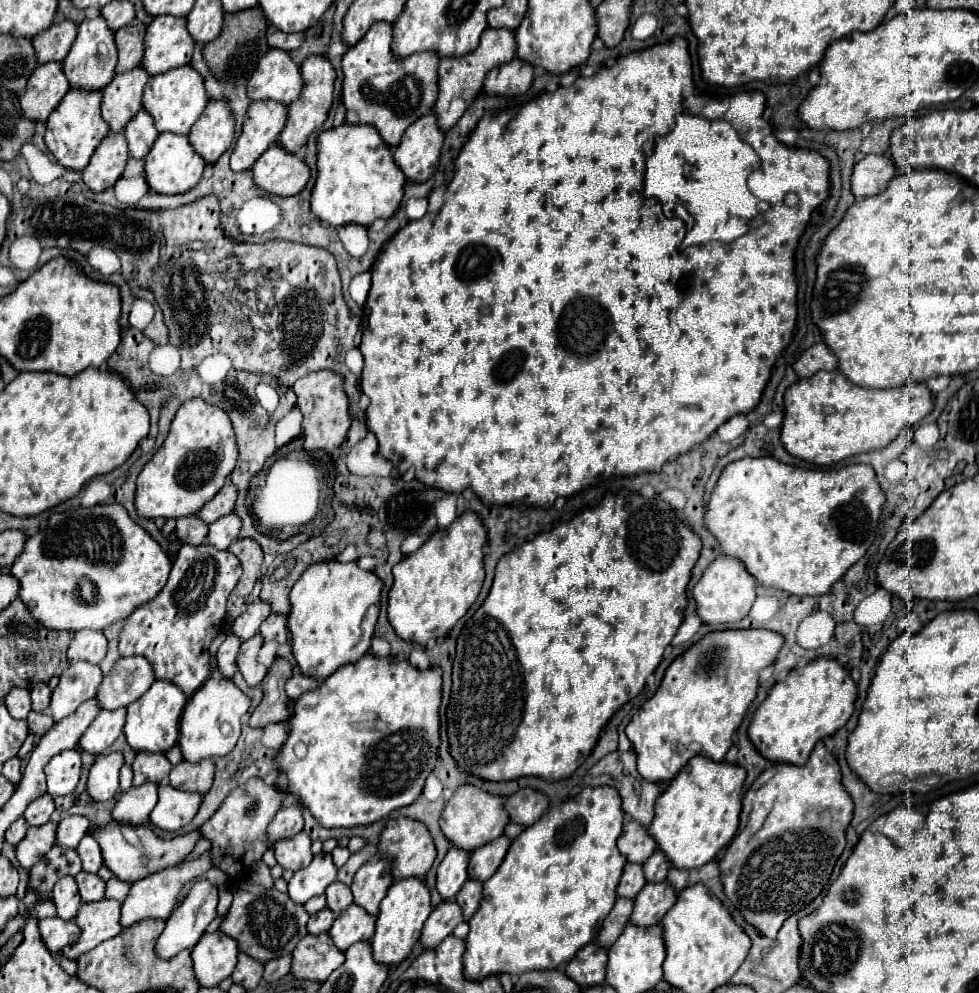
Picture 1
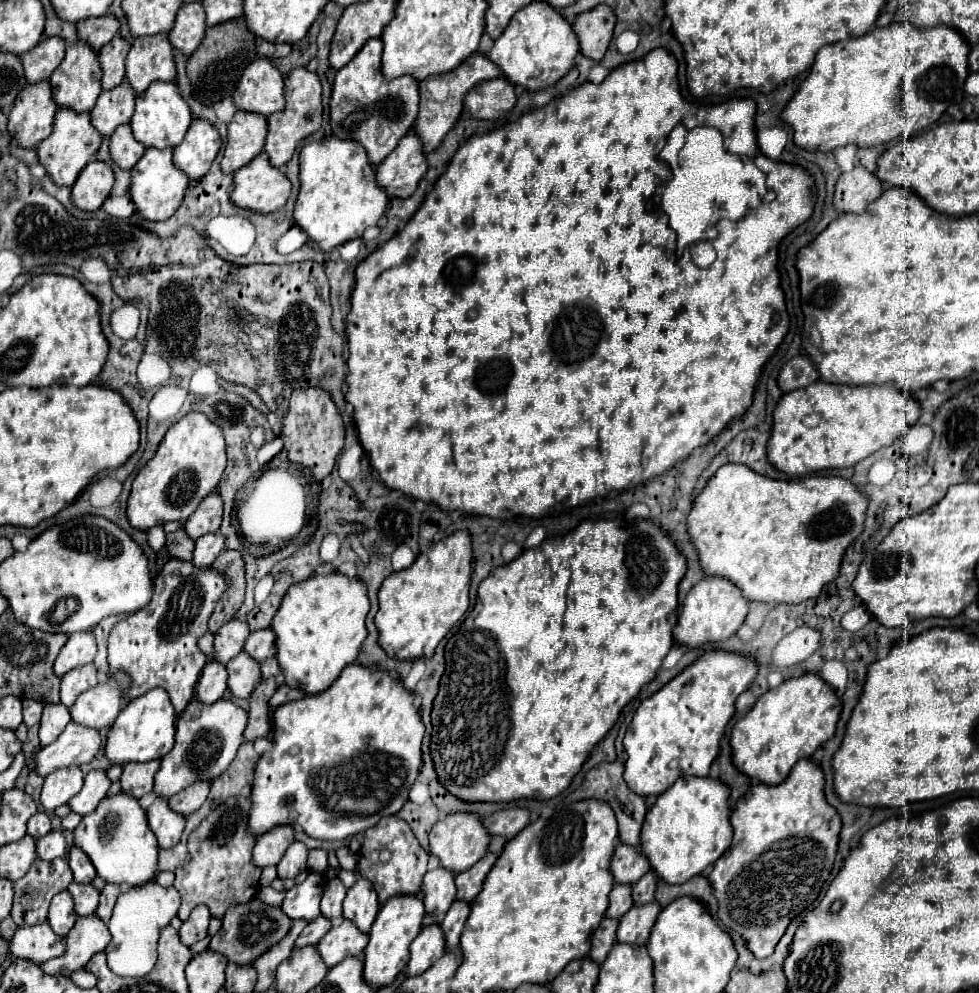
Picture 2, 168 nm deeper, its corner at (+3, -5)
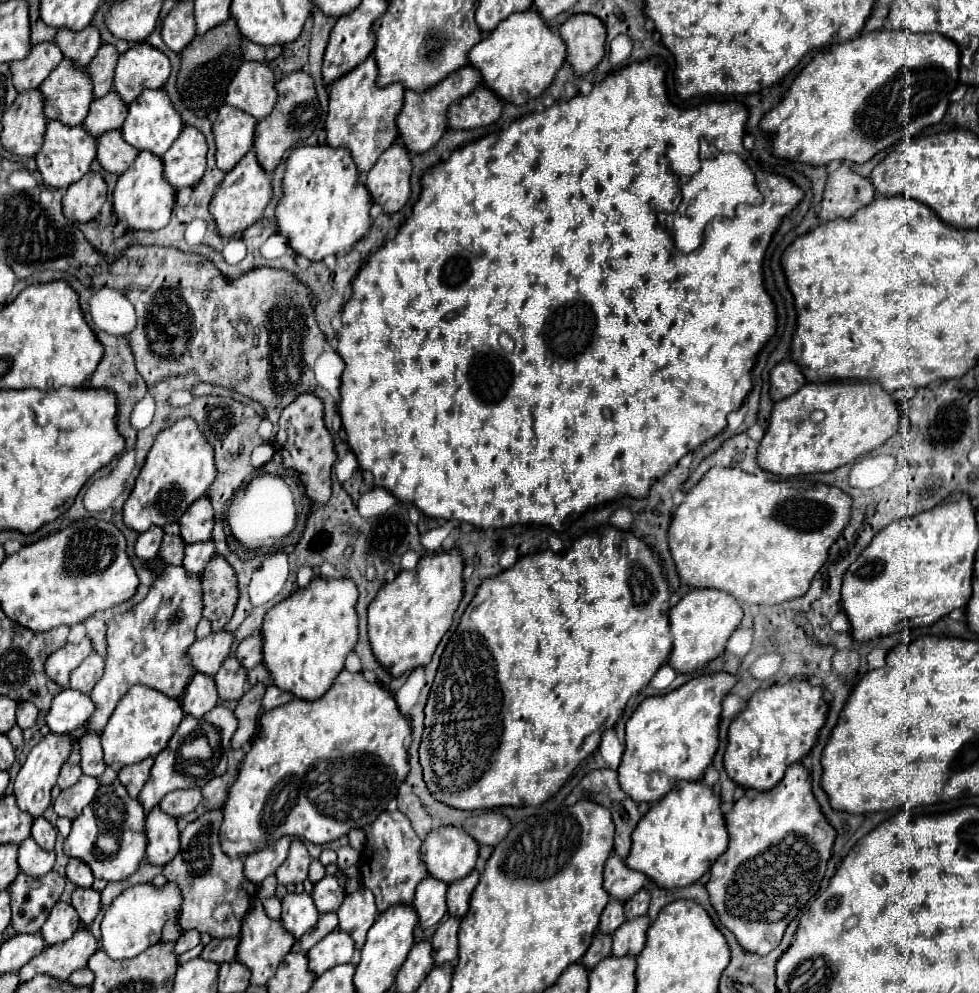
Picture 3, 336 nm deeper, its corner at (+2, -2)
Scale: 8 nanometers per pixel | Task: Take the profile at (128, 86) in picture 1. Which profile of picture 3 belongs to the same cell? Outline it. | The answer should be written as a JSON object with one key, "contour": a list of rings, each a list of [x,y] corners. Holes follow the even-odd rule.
{"contour":[[[109,92],[107,96],[91,102],[89,114],[83,120],[83,128],[93,138],[99,138],[109,130],[121,128],[125,116],[127,116],[127,106],[121,102],[121,98],[115,92]]]}

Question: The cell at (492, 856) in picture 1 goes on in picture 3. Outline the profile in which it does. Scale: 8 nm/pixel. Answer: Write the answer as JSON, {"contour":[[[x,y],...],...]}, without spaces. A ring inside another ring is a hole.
{"contour":[[[475,870],[469,876],[465,876],[463,880],[449,884],[449,890],[447,890],[447,914],[449,916],[455,916],[455,918],[465,916],[465,912],[469,908],[471,892],[475,890],[477,882],[479,882],[479,872]]]}

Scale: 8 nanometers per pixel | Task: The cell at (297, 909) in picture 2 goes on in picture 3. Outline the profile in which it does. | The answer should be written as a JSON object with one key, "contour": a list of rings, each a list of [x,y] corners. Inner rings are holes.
{"contour":[[[289,892],[283,898],[281,924],[289,934],[293,934],[295,940],[299,940],[305,932],[309,932],[317,924],[317,920],[319,920],[319,912],[311,900],[311,894]]]}

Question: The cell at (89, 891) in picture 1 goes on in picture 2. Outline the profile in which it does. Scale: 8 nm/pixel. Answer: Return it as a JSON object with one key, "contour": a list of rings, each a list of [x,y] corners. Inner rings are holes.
{"contour":[[[72,883],[68,887],[68,891],[74,897],[74,909],[78,915],[94,915],[96,907],[98,907],[98,897],[100,897],[98,889],[94,889],[92,885]]]}

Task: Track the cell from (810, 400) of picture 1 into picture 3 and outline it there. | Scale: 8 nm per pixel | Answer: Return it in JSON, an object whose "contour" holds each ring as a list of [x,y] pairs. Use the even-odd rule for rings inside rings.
{"contour":[[[829,382],[829,384],[805,384],[793,396],[775,402],[771,420],[763,440],[759,442],[757,464],[777,476],[801,476],[831,472],[843,464],[853,462],[855,458],[883,446],[895,432],[899,424],[899,404],[891,394],[883,392],[875,382]],[[821,410],[825,414],[823,422],[813,422],[811,414]]]}

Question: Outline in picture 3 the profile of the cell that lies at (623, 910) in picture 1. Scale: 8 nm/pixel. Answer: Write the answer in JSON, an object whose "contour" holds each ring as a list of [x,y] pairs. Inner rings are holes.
{"contour":[[[595,934],[589,950],[587,950],[585,956],[581,958],[583,966],[585,966],[587,970],[593,970],[603,958],[607,958],[607,956],[611,954],[611,944],[613,944],[613,942],[611,942],[611,936],[607,936],[607,934]]]}

